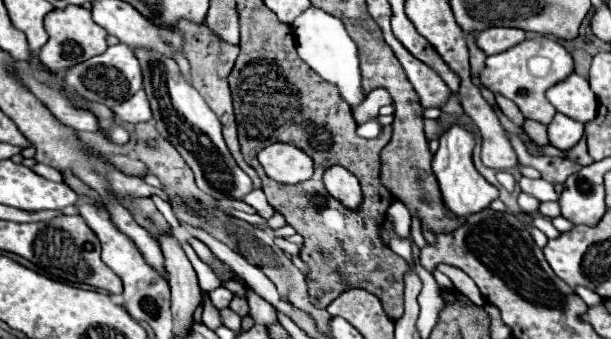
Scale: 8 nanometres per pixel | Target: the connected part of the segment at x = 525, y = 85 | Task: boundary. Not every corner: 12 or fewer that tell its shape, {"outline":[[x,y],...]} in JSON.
{"outline":[[538,35],[486,57],[480,81],[548,125],[546,91],[574,71],[570,53]]}

